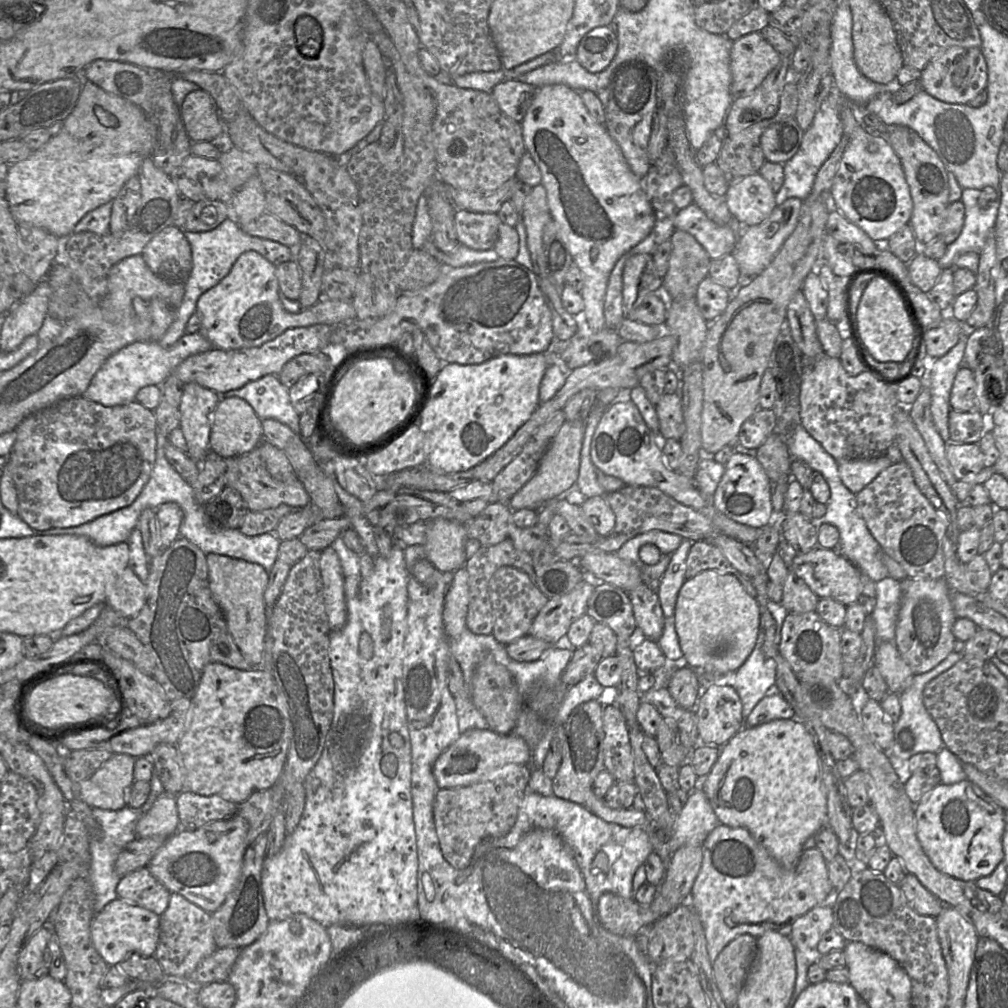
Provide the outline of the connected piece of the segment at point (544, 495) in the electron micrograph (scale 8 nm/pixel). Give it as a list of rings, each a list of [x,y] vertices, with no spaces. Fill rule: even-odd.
[[[566,421],[559,428],[543,454],[533,477],[511,498],[512,510],[532,509],[538,511],[546,501],[576,486],[584,430],[585,422],[583,421]]]

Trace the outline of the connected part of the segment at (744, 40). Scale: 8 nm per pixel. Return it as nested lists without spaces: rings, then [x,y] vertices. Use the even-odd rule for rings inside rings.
[[[752,32],[734,40],[730,50],[730,91],[733,98],[753,92],[780,60],[781,55],[760,32]]]

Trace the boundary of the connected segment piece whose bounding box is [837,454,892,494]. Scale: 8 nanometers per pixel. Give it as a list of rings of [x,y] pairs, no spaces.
[[[887,455],[871,459],[837,461],[838,471],[843,484],[854,494],[863,490],[883,470],[892,465]]]

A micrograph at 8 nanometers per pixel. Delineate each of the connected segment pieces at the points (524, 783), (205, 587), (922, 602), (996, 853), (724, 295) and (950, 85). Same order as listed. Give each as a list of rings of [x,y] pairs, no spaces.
[[[511,763],[470,786],[439,789],[433,803],[433,817],[440,849],[447,862],[456,869],[466,868],[484,838],[500,837],[510,831],[528,790],[531,770],[529,765]]]
[[[179,536],[168,549],[150,561],[145,586],[145,605],[136,617],[129,618],[128,627],[145,646],[152,663],[152,677],[162,686],[170,702],[191,699],[209,663],[222,663],[243,671],[257,667],[245,660],[228,630],[224,614],[210,590],[206,554],[198,546]]]
[[[907,577],[900,581],[900,586],[902,599],[895,644],[913,673],[922,674],[932,670],[954,652],[956,638],[952,627],[957,617],[950,599],[951,589],[944,577],[934,580]]]
[[[965,779],[955,784],[940,783],[915,804],[916,834],[923,851],[940,872],[963,881],[976,881],[990,875],[1004,859],[1002,838],[1005,810],[978,786]]]
[[[710,276],[698,284],[695,294],[696,304],[707,322],[713,322],[725,311],[730,298],[731,291]]]
[[[952,46],[938,53],[921,70],[920,83],[923,91],[949,104],[969,104],[987,87],[987,64],[980,48]]]

